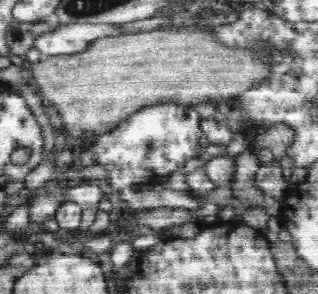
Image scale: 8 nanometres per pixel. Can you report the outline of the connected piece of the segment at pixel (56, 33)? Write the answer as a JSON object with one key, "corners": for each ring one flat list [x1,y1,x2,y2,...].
{"corners":[[59,24,35,41,42,56,76,55,85,52,96,40,122,35,119,24]]}

